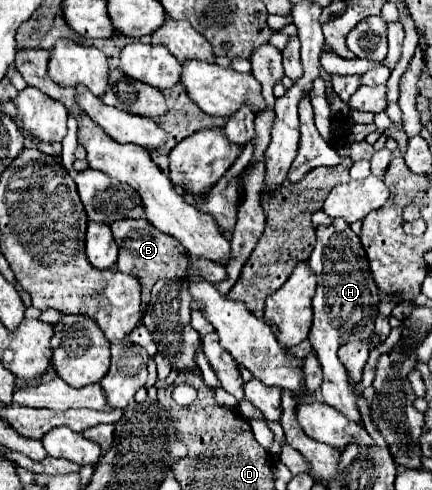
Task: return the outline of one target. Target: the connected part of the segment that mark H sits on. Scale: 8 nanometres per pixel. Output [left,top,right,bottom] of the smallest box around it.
[308,218,380,422]

